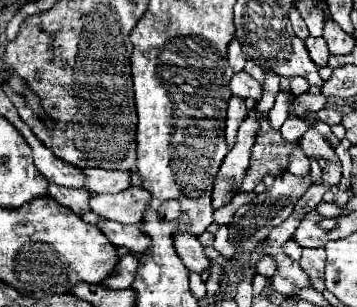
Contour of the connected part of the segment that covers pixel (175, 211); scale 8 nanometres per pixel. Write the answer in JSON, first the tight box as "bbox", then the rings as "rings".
{"bbox":[158,200,182,220],"rings":[[[178,200],[162,202],[158,208],[158,216],[162,216],[162,220],[178,220],[178,216],[182,216],[182,208]]]}

